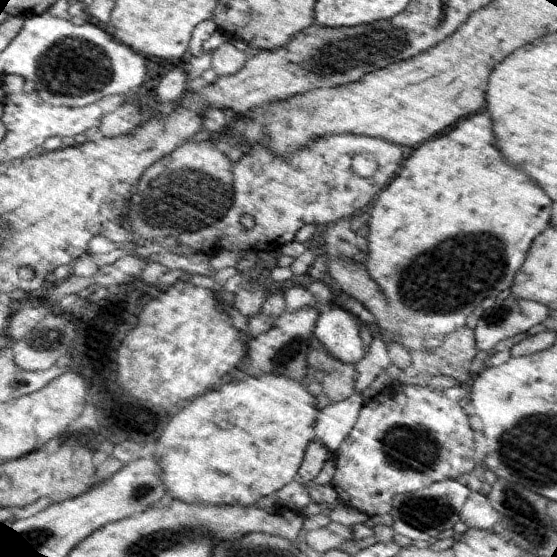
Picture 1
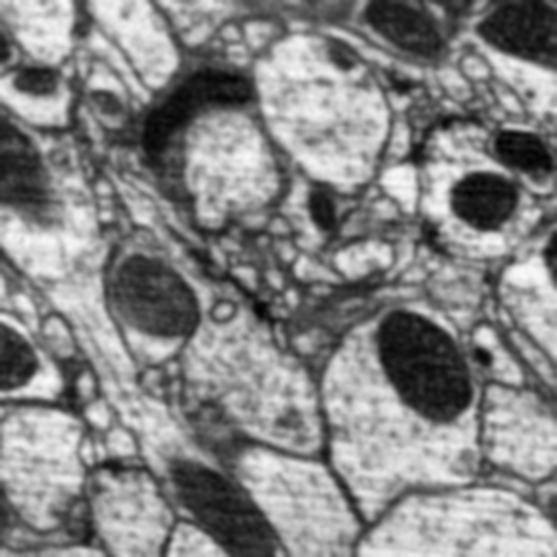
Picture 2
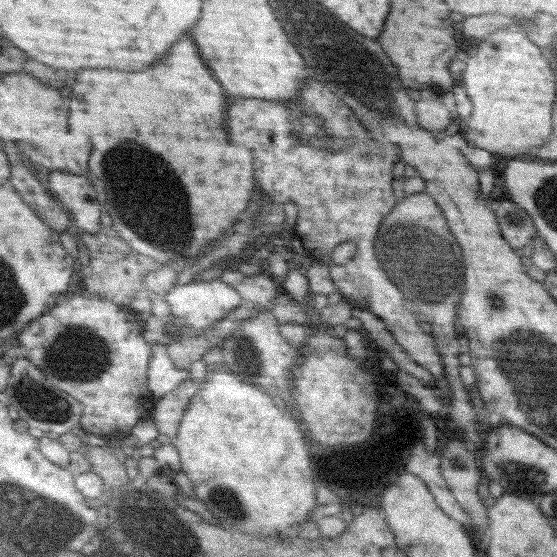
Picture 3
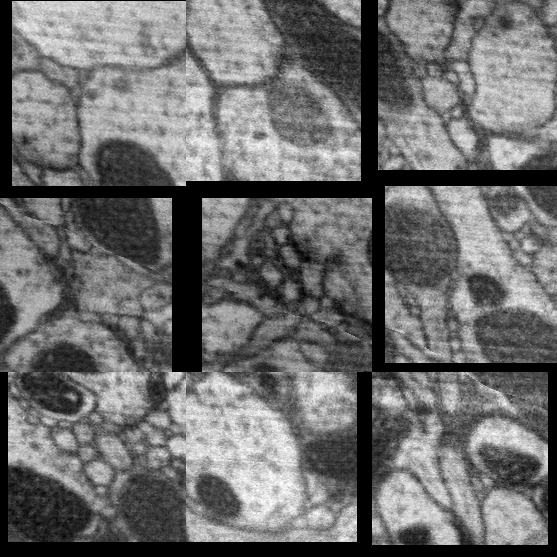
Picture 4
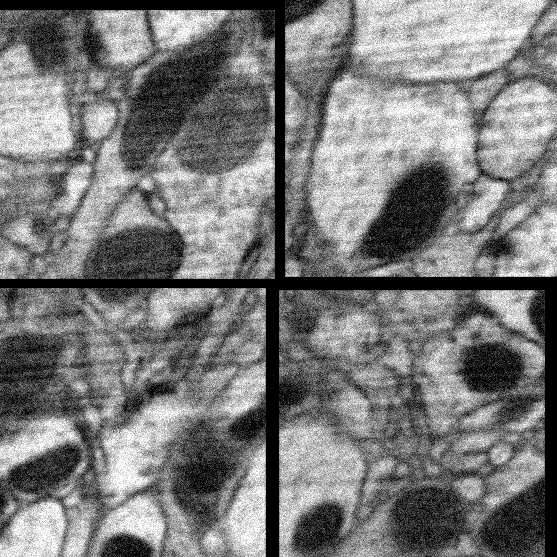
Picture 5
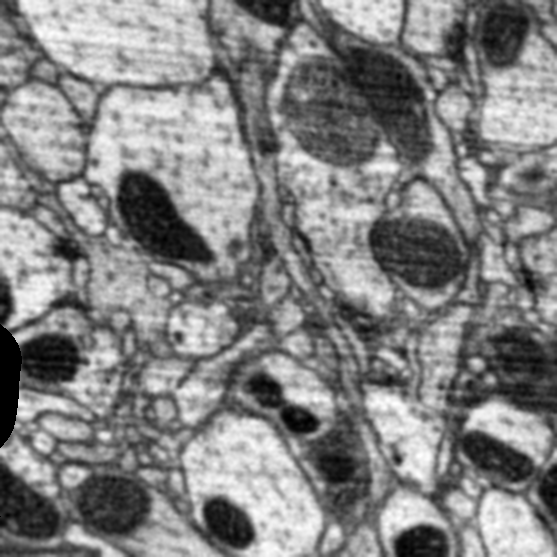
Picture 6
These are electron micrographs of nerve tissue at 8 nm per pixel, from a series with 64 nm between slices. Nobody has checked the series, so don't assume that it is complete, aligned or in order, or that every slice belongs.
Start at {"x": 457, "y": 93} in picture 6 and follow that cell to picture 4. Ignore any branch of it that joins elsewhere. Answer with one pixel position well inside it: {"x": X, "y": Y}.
{"x": 440, "y": 95}

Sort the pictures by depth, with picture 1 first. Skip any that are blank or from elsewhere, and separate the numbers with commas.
1, 2, 3, 4, 5, 6

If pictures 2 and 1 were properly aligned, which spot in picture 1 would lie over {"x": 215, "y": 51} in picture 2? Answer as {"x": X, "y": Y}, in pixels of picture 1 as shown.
{"x": 107, "y": 442}

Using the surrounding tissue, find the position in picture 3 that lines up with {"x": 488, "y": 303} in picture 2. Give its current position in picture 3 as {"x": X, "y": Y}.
{"x": 79, "y": 251}

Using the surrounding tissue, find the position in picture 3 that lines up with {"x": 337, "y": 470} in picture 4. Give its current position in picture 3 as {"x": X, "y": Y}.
{"x": 349, "y": 480}

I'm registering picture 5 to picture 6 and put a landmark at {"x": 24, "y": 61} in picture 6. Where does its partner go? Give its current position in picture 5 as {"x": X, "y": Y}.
{"x": 538, "y": 59}

